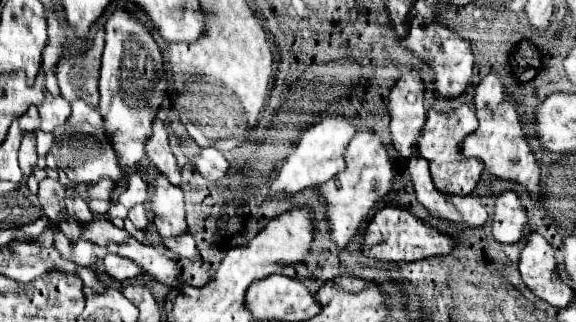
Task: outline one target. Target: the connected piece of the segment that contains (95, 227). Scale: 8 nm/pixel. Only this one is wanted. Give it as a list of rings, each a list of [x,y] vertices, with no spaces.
[[[94,218],[92,222],[82,224],[82,238],[88,242],[94,242],[102,248],[108,248],[110,244],[120,244],[122,240],[130,238],[132,234],[126,228],[114,226],[110,220],[98,220]]]

